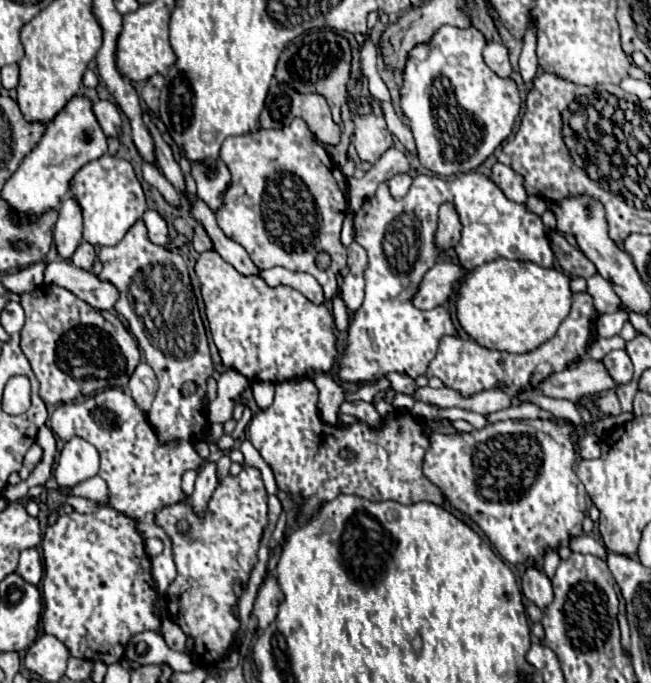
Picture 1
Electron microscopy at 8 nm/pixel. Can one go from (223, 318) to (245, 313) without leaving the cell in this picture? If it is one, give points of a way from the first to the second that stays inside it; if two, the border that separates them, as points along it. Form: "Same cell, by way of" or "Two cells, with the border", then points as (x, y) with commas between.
Same cell, by way of (238, 320)

